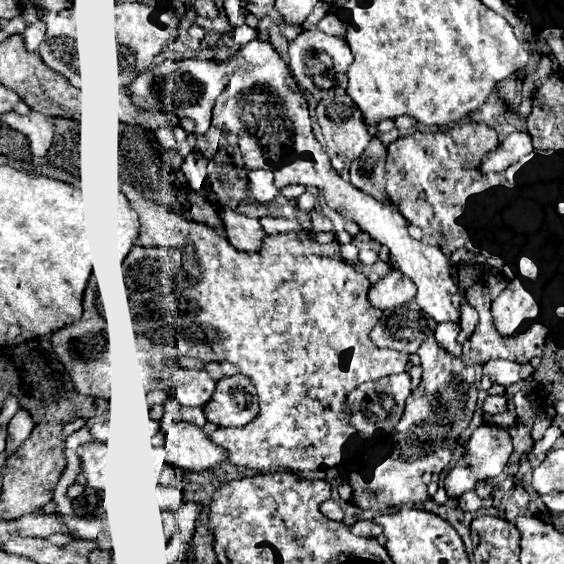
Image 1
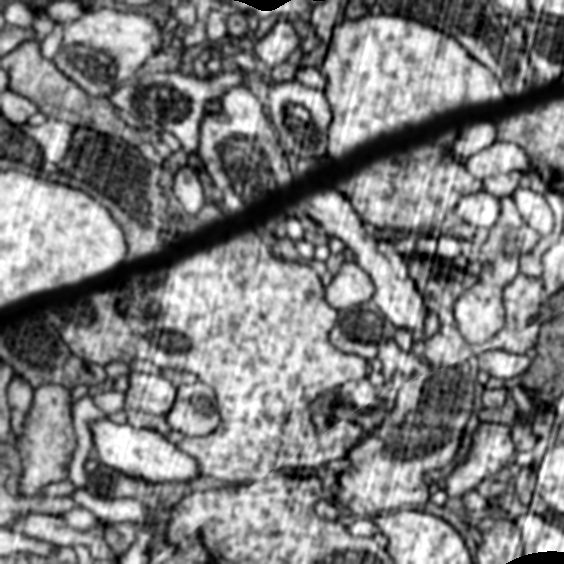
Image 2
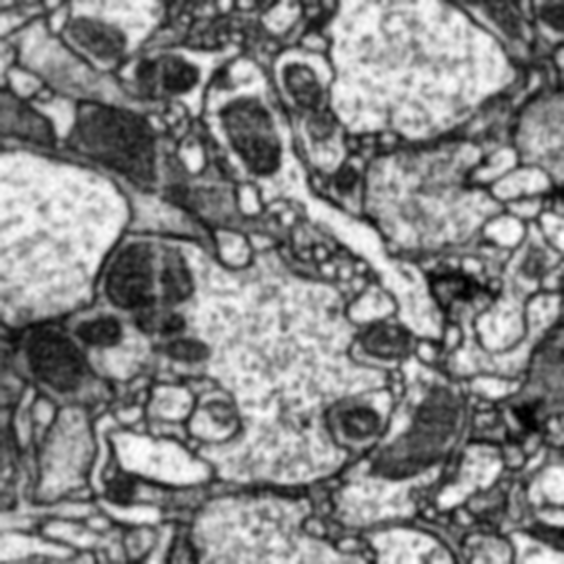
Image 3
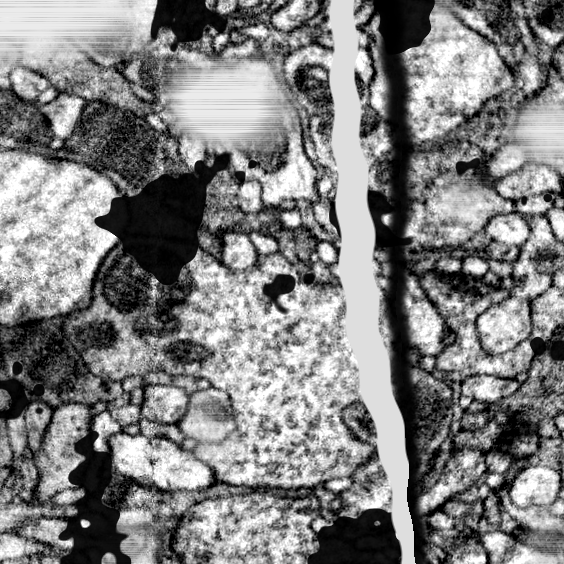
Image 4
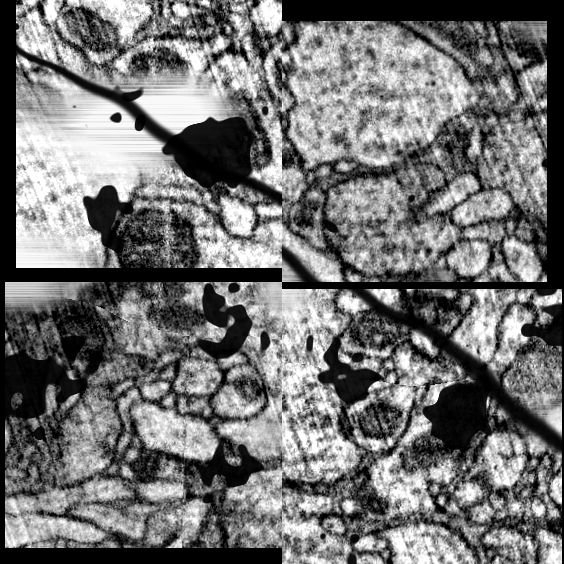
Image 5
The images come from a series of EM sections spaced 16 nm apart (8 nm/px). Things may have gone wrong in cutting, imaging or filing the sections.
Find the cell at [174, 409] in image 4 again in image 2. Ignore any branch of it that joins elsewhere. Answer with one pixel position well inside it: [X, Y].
[150, 394]

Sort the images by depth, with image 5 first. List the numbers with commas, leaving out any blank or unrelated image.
5, 1, 3, 2, 4

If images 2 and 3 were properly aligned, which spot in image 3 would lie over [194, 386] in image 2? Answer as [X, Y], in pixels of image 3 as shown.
[213, 392]

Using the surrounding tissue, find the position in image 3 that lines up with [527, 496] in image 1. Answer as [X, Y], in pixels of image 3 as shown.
[521, 511]

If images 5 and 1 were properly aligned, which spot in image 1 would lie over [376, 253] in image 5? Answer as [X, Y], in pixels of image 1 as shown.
[436, 210]

